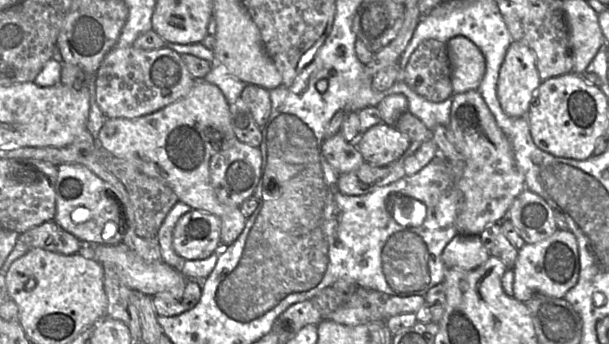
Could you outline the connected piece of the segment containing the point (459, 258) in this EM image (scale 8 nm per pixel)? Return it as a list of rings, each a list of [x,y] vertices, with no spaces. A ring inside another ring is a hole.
[[[457,235],[443,251],[443,261],[447,269],[473,270],[490,257],[480,236]]]

